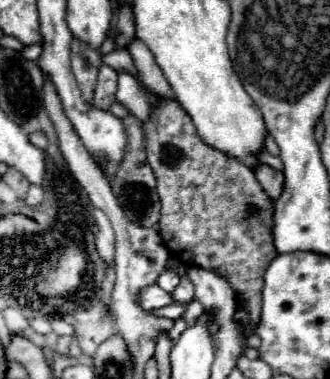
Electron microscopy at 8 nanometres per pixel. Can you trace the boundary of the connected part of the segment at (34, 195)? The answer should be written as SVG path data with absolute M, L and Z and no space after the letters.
M30 185L30 189L28 189L24 201L26 201L26 205L30 205L30 207L40 205L40 203L44 201L44 191L42 191L42 187L38 187L38 185Z

